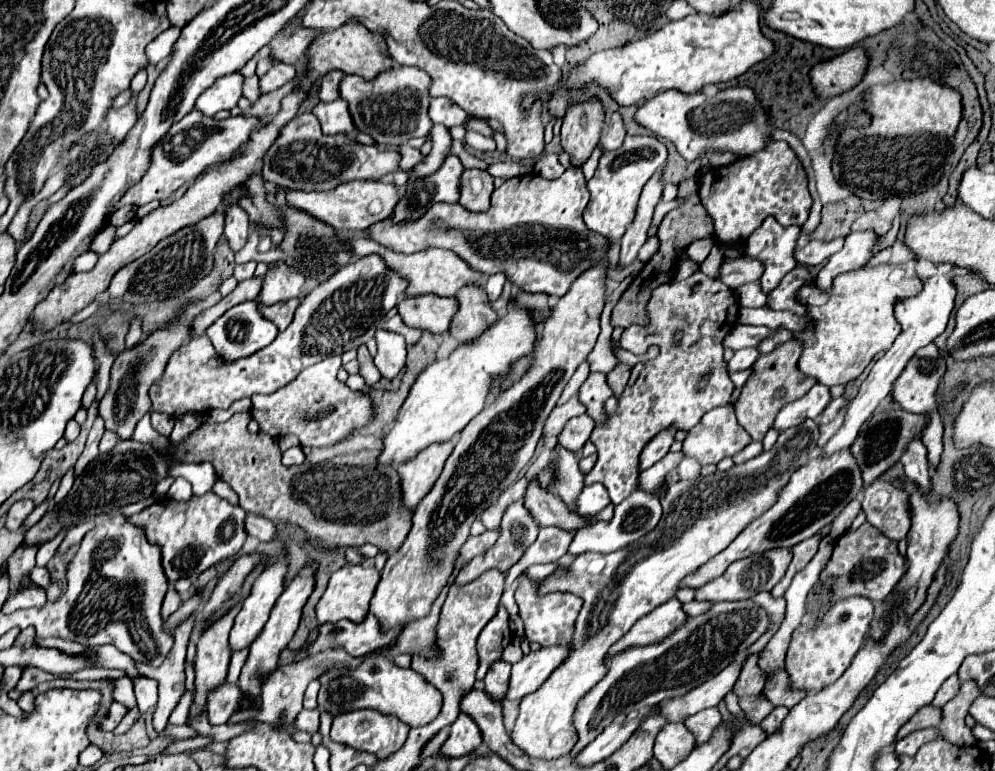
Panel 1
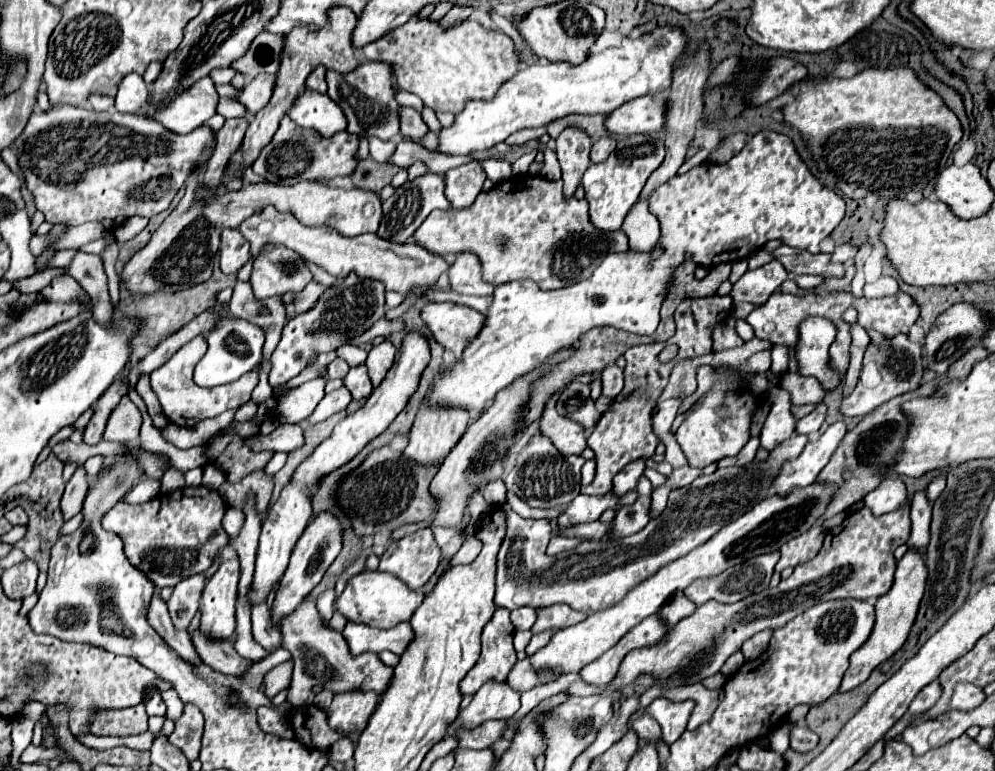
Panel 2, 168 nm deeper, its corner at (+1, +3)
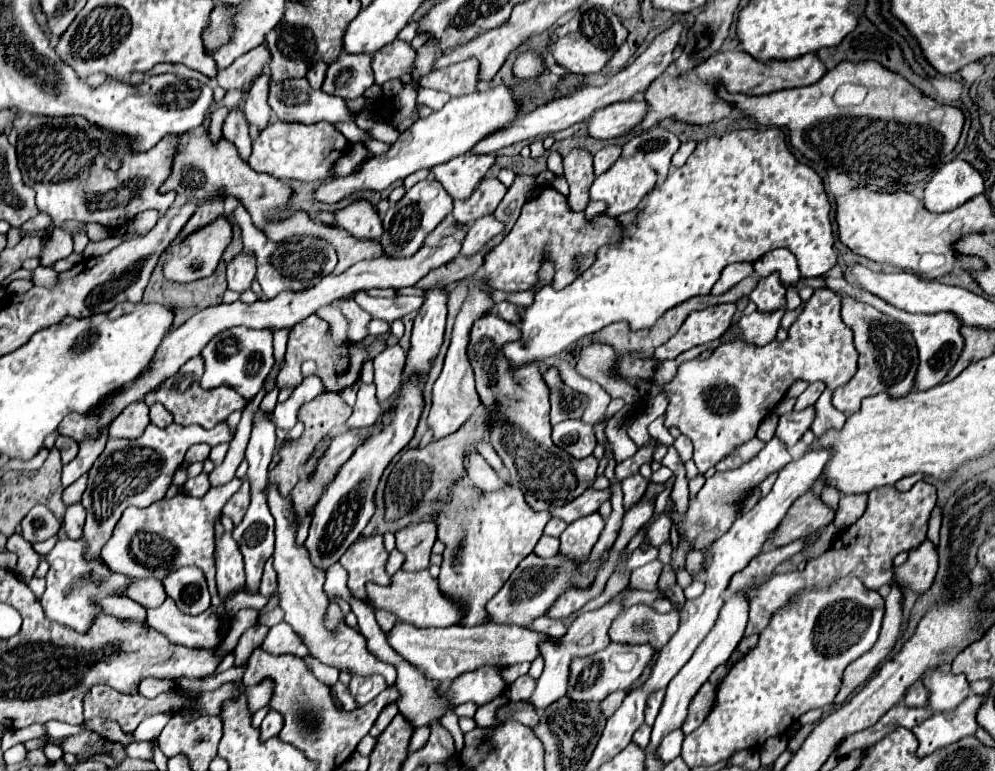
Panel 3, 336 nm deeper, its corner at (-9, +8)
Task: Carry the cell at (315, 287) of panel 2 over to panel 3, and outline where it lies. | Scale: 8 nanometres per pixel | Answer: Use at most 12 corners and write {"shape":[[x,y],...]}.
{"shape":[[335,300],[349,322],[349,336],[361,342],[367,336],[369,312],[355,300]]}

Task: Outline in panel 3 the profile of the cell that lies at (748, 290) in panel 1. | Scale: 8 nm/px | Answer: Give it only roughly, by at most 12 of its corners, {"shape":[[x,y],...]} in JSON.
{"shape":[[843,277],[826,284],[913,332],[915,390],[943,382],[963,350],[957,316],[909,314]]}

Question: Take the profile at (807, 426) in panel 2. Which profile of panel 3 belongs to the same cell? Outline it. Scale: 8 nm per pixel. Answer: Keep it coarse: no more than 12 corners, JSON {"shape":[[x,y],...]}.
{"shape":[[813,406],[779,418],[775,436],[789,448],[813,422]]}

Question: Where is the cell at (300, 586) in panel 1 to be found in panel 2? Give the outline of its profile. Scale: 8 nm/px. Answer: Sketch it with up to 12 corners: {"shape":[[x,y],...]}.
{"shape":[[329,513],[307,525],[291,553],[271,617],[277,627],[341,551]]}

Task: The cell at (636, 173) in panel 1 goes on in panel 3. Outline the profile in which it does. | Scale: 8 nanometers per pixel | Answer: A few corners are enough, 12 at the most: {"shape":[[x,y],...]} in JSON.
{"shape":[[663,126],[633,136],[591,186],[617,218],[665,180],[679,138]]}

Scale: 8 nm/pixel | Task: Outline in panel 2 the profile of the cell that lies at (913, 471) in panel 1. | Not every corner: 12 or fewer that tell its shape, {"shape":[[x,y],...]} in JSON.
{"shape":[[925,491],[911,499],[909,547],[929,543],[931,503]]}

